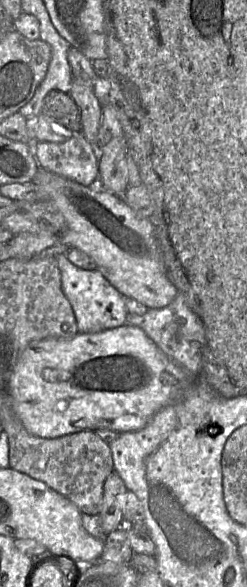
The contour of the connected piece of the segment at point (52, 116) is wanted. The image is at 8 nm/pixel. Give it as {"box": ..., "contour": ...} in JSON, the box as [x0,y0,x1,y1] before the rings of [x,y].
{"box":[42,91,80,134],"contour":[[[50,91],[44,98],[42,115],[58,124],[69,134],[80,134],[80,109],[69,93]]]}

